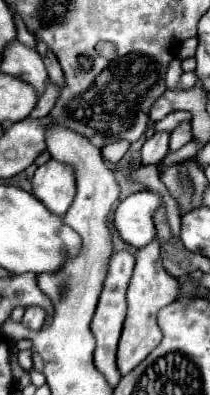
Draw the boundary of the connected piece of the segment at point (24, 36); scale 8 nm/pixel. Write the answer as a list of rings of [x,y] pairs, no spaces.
[[[16,16],[16,28],[18,28],[18,40],[20,40],[20,44],[26,44],[30,48],[36,48],[36,38],[26,30],[26,26],[20,20],[20,16]]]

